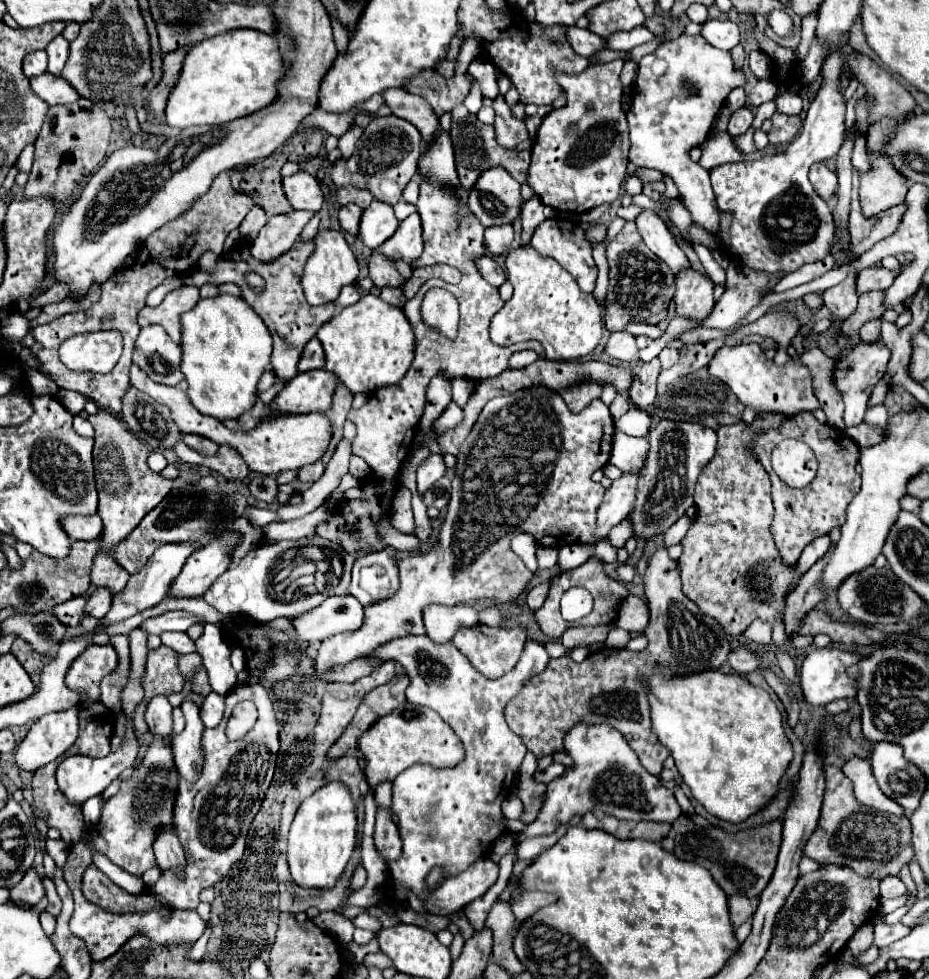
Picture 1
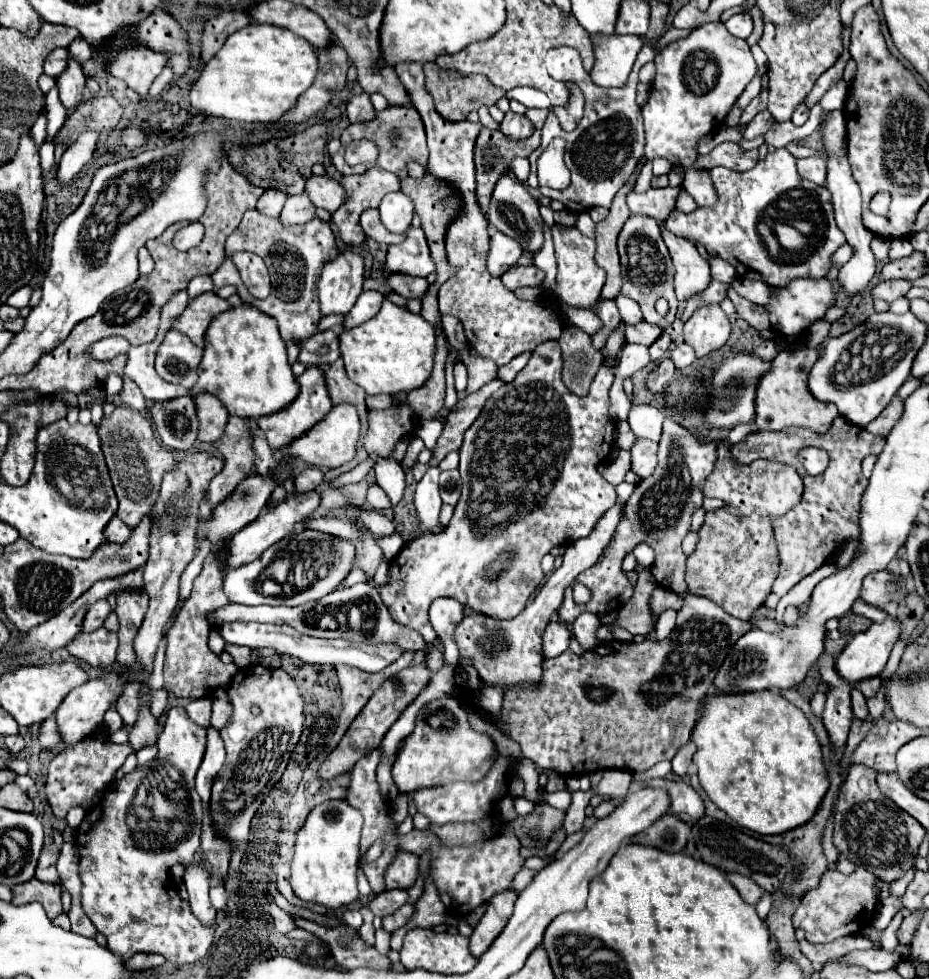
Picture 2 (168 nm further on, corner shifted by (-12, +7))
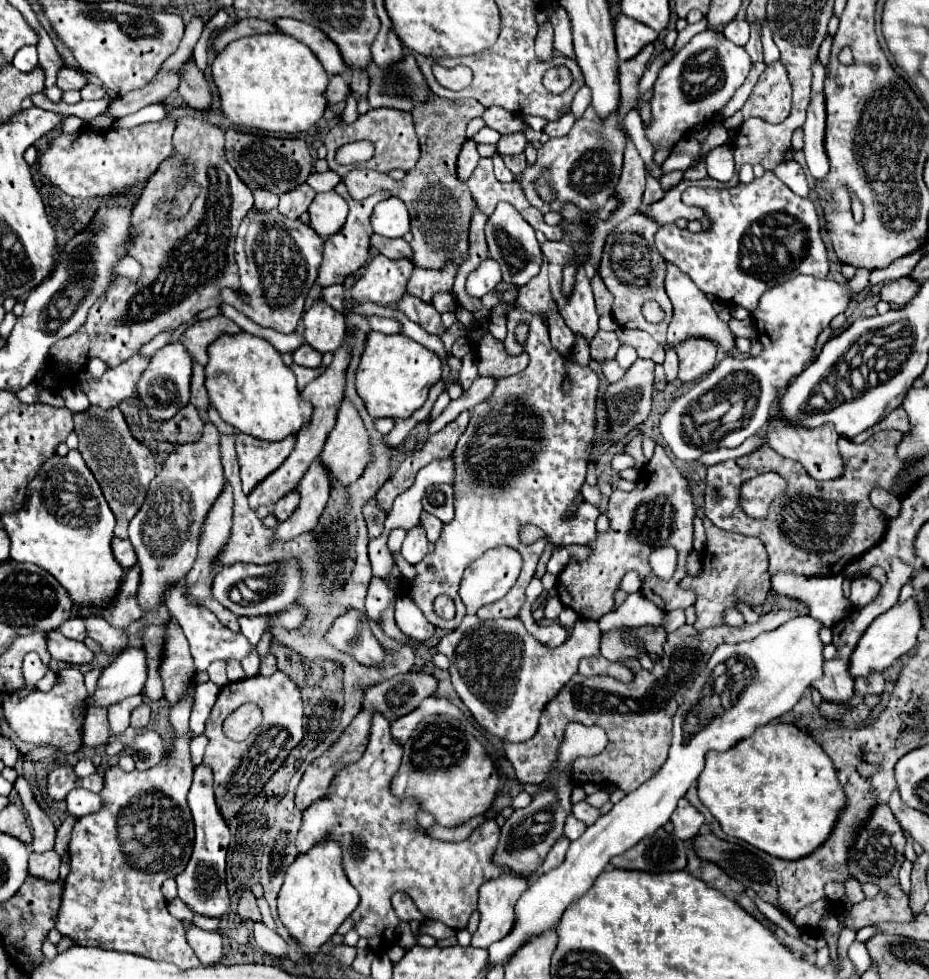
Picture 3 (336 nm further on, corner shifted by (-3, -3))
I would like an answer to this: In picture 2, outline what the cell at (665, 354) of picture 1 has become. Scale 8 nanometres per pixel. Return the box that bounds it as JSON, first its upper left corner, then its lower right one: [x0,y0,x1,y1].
[670,343,696,369]

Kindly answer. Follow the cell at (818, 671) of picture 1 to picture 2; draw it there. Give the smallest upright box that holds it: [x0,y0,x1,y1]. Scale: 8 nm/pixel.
[836,617,902,683]

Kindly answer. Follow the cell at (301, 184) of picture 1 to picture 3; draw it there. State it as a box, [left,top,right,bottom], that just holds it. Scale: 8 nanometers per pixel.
[309,191,347,239]

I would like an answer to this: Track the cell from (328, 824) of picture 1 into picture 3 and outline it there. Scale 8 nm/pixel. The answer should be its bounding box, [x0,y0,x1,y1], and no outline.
[277,839,359,955]

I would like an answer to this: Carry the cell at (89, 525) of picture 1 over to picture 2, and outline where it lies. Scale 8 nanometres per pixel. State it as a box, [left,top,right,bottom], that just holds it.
[106,517,132,543]

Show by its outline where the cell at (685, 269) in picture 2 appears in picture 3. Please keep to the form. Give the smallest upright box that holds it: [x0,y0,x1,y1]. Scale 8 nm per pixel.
[665,263,735,351]

